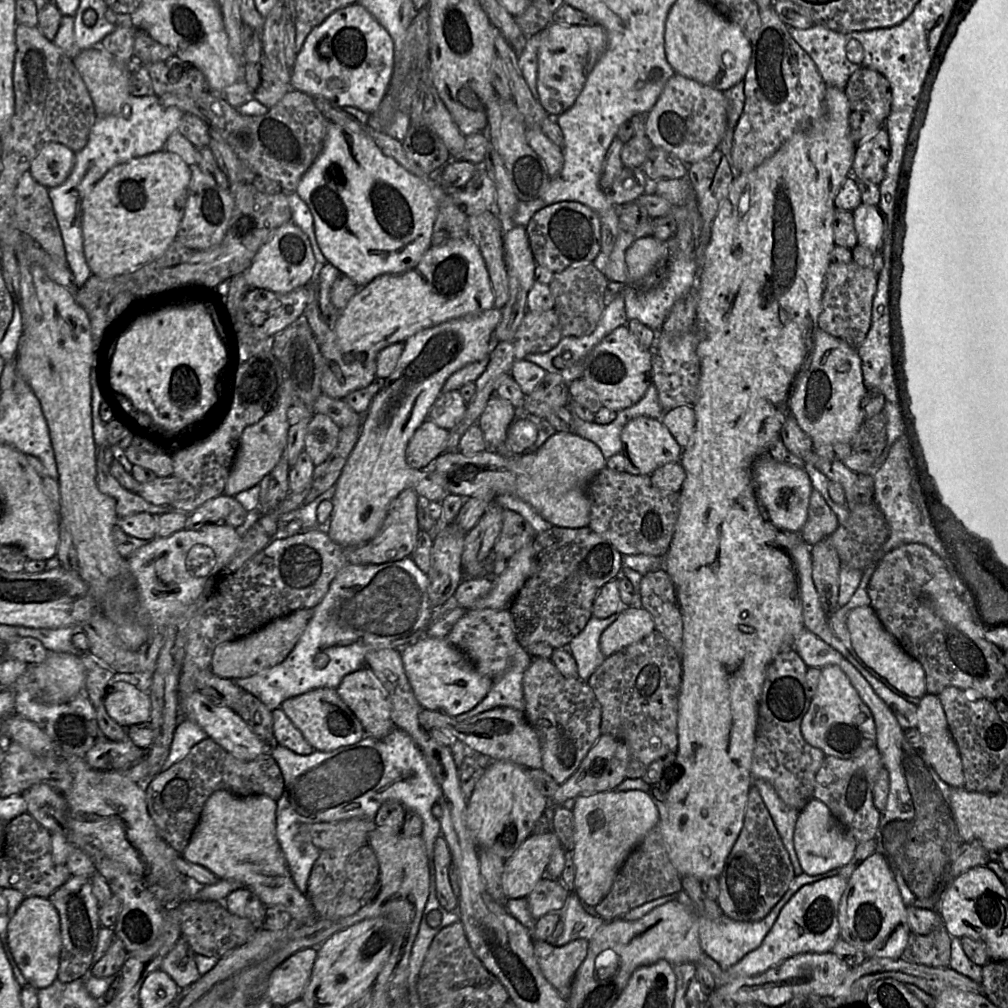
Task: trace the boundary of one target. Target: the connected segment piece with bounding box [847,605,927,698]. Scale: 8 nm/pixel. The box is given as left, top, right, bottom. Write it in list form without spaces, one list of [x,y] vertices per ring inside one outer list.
[[[870,605],[859,606],[850,611],[847,615],[847,628],[855,652],[875,672],[909,696],[921,698],[927,693],[925,672],[921,663],[902,649],[884,628]]]

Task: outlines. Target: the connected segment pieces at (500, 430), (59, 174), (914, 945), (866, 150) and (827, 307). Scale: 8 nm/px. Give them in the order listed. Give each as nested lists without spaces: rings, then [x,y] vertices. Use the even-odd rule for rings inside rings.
[[[494,394],[477,420],[484,433],[487,449],[498,452],[505,442],[507,429],[516,415],[514,406],[508,400]]]
[[[50,142],[44,145],[34,160],[29,172],[46,188],[61,185],[70,175],[75,164],[75,153],[63,144]]]
[[[943,921],[929,934],[911,933],[901,958],[934,968],[949,967],[952,936]]]
[[[881,127],[867,139],[857,143],[852,163],[852,176],[879,185],[885,175],[891,148],[886,128]]]
[[[830,263],[824,283],[822,309],[818,318],[818,328],[859,347],[866,337],[871,324],[873,296],[877,288],[878,274],[870,268],[849,263]]]

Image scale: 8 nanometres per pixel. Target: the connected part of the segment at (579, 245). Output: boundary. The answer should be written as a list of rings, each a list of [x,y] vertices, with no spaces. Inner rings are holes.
[[[562,201],[546,206],[526,226],[529,245],[537,265],[559,273],[579,264],[590,264],[601,248],[601,226],[598,215],[576,201]]]

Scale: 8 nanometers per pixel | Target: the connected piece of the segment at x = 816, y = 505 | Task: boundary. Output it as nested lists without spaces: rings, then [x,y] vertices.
[[[813,488],[808,507],[808,518],[800,532],[802,539],[812,546],[830,536],[838,526],[837,515],[827,505],[820,492]]]

